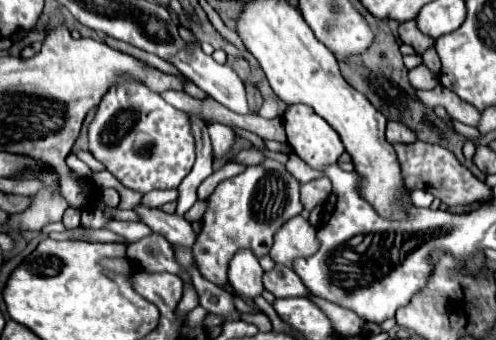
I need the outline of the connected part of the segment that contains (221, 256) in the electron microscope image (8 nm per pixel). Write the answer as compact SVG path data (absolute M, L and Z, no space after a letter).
M265 157L259 165L245 167L243 173L225 179L217 185L207 199L207 211L203 215L203 229L193 245L195 267L203 279L217 287L227 285L227 267L233 255L241 249L249 249L257 259L265 257L273 245L275 233L293 217L301 215L303 205L299 199L301 183L285 169L281 161Z

